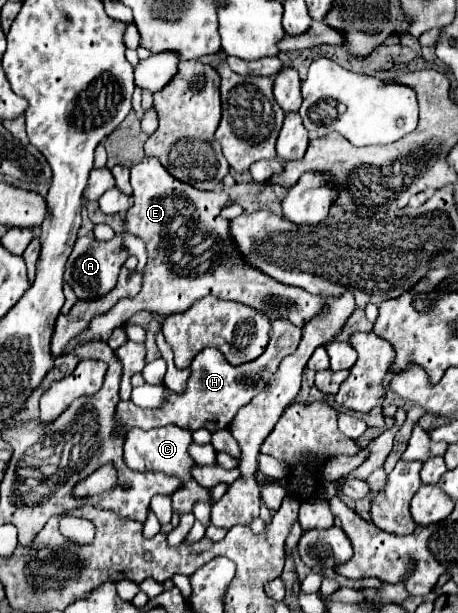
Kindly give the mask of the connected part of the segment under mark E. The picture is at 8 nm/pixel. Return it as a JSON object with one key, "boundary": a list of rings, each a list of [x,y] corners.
{"boundary":[[[144,157],[140,163],[132,167],[132,197],[134,205],[126,213],[126,229],[136,233],[146,243],[148,263],[144,267],[144,287],[140,295],[134,299],[118,301],[108,313],[94,317],[86,331],[76,335],[62,355],[74,351],[82,341],[108,341],[112,329],[122,327],[134,313],[138,311],[156,311],[158,315],[182,313],[194,301],[212,295],[218,299],[240,301],[244,305],[252,305],[260,309],[270,319],[288,317],[294,325],[302,325],[312,317],[312,313],[320,313],[320,297],[312,295],[304,289],[280,285],[272,281],[272,277],[264,277],[256,269],[248,269],[248,265],[240,265],[240,257],[236,257],[236,249],[228,241],[228,221],[220,217],[220,205],[228,201],[226,191],[198,191],[190,185],[176,181],[154,157]]]}

